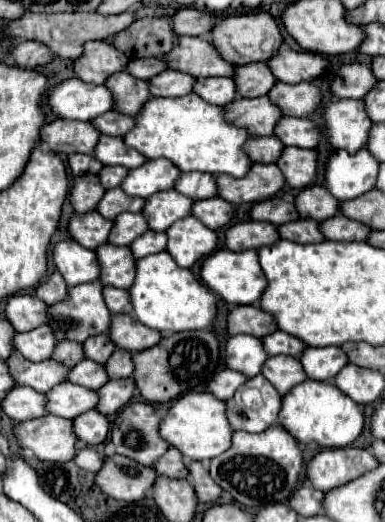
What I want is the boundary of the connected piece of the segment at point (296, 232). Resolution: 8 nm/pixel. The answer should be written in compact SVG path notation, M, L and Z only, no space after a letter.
M302 218L302 220L296 220L296 222L284 224L284 226L280 226L278 230L280 230L280 236L282 236L284 240L290 240L290 242L316 244L316 242L326 240L324 234L320 232L320 222L310 220L310 218Z

